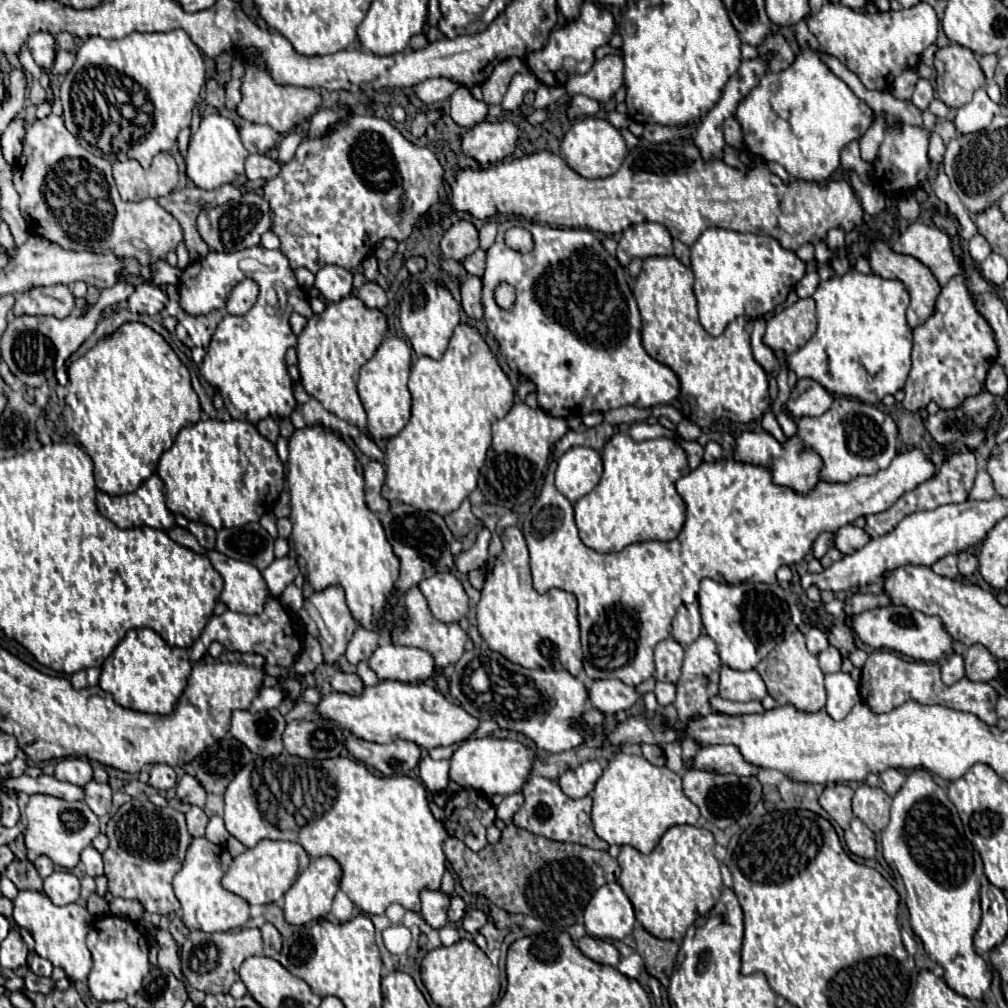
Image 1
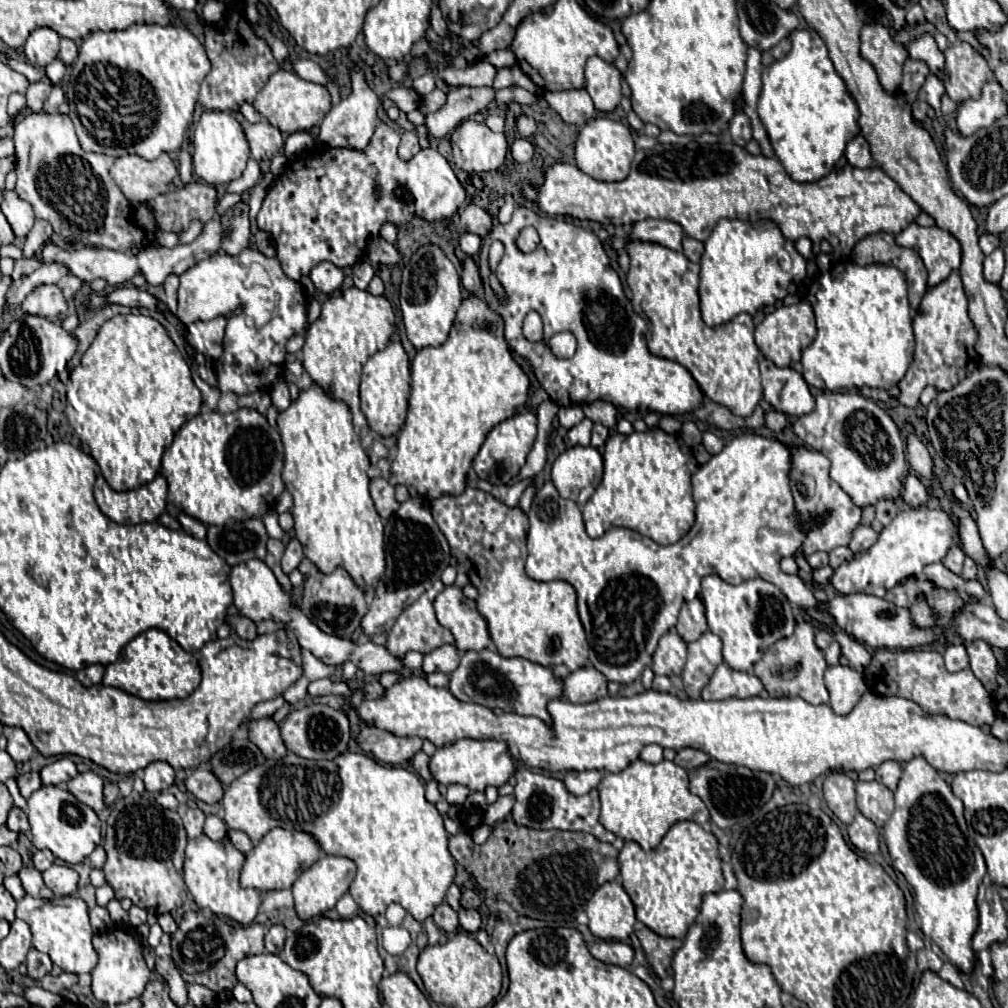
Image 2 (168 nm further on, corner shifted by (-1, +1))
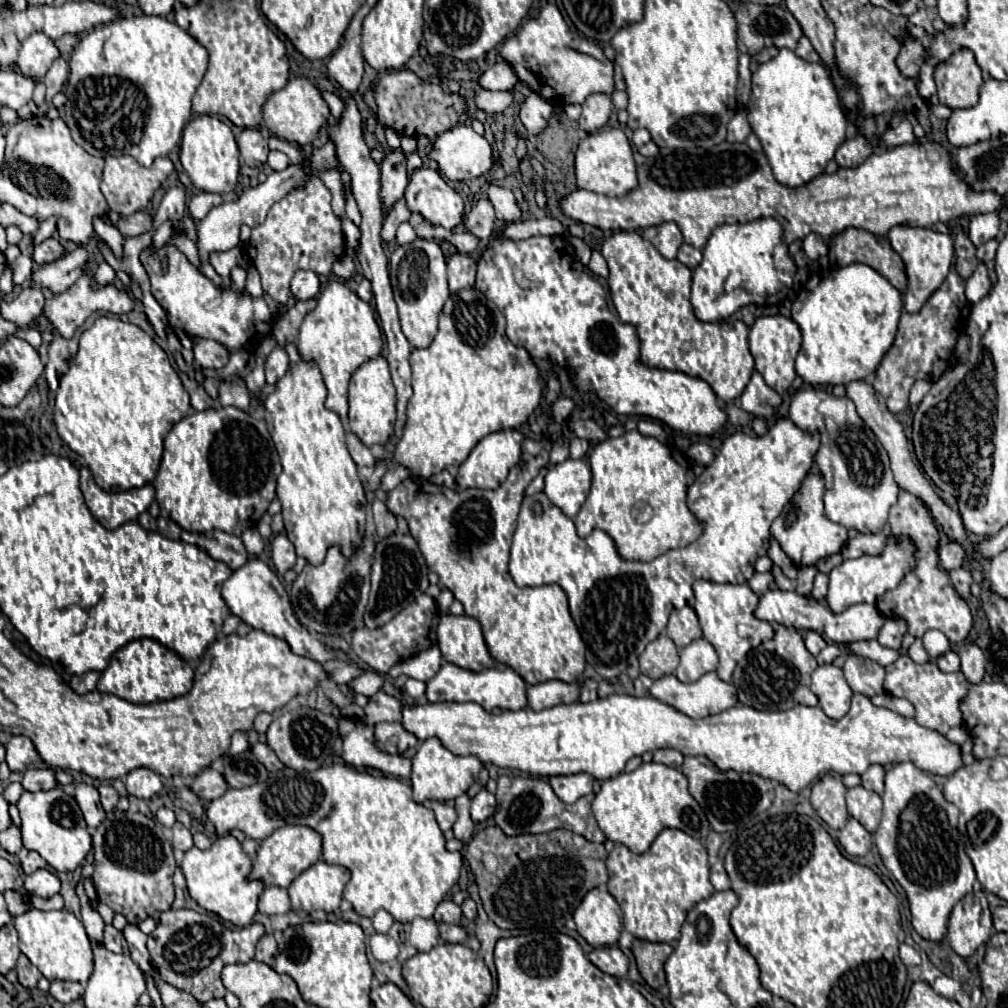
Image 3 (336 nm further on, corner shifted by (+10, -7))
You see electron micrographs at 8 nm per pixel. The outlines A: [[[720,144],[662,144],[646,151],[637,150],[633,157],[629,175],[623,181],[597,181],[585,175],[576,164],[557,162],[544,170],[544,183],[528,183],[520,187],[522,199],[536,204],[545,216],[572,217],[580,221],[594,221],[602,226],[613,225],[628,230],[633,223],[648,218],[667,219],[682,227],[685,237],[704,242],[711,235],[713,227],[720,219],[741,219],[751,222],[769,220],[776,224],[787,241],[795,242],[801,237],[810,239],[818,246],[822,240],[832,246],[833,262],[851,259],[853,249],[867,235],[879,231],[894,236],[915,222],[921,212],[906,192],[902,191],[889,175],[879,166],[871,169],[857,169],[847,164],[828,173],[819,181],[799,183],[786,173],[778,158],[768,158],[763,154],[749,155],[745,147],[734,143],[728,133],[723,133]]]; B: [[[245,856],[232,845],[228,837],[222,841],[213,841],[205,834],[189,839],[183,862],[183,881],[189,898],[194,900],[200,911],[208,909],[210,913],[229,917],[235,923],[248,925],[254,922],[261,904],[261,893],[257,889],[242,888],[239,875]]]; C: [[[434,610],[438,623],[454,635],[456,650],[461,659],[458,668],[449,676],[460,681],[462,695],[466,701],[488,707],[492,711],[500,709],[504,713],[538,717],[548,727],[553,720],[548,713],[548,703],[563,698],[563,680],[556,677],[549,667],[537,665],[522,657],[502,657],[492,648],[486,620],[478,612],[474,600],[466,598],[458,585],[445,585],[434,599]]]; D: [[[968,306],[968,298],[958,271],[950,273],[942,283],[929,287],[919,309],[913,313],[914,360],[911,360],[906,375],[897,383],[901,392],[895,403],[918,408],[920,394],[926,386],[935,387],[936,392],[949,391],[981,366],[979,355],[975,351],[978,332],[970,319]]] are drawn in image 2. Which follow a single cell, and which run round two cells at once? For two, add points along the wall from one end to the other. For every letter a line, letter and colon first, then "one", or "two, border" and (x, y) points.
A: one
B: one
C: two, border (490, 647), (480, 650), (468, 649), (460, 653)
D: one

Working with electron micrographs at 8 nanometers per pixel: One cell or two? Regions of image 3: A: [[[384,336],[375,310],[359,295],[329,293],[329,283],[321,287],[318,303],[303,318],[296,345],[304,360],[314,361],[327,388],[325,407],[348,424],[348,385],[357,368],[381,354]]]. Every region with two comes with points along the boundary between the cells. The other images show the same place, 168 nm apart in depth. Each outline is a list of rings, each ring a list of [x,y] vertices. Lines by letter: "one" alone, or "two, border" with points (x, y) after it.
A: one

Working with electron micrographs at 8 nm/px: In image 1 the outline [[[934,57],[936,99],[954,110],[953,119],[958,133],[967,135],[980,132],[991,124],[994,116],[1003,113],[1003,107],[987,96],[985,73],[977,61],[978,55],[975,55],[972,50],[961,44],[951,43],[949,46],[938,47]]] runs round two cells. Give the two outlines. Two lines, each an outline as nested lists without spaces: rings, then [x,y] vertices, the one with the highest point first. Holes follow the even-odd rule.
[[[951,43],[938,47],[934,57],[936,99],[954,111],[968,104],[976,90],[987,84],[985,73],[977,61],[978,55],[969,48]]]
[[[978,88],[968,104],[956,108],[953,112],[955,128],[962,135],[980,132],[991,124],[994,116],[1003,113],[1003,107],[996,104],[985,91]]]

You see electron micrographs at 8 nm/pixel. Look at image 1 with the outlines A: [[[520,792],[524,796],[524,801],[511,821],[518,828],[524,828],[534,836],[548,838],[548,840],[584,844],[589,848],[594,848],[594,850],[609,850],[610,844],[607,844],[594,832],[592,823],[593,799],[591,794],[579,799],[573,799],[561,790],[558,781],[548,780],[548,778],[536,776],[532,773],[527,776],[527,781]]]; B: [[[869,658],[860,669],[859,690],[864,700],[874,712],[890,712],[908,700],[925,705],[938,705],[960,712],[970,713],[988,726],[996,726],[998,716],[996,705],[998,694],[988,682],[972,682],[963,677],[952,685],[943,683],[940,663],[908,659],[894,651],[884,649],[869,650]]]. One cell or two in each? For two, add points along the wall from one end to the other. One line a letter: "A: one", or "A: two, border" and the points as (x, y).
A: one
B: one

